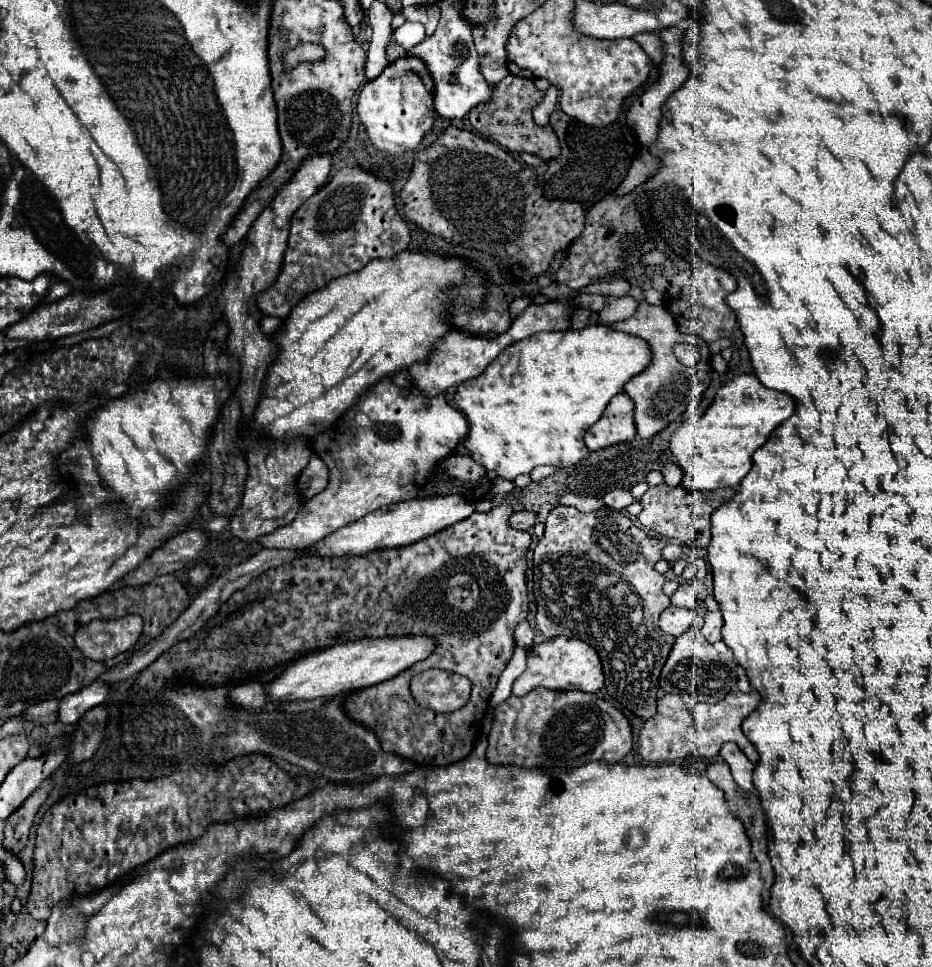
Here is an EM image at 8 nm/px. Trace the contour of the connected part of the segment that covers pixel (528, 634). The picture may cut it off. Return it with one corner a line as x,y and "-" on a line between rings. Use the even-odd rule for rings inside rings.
527,620
525,622
519,622
517,628
515,628
515,642
517,642
517,646
529,648
533,644
533,638
535,638
535,632
529,626
529,622

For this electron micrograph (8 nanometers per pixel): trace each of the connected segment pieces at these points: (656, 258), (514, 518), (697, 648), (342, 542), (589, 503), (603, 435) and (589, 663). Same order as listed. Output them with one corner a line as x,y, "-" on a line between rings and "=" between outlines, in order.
651,250
651,252
647,252
647,254
641,256
641,264
643,264
643,266
651,266
651,268
661,266
665,260
667,260
665,254
661,254
659,250
=
513,512
509,518
509,524
511,528
517,528
517,530
531,530
537,522
535,518
537,516
533,512
=
697,616
693,626
675,640
671,654
669,654
669,658
661,670
659,686
663,692
675,692
675,694
677,692
689,692
689,694
697,694
707,704
717,704
735,688
737,662
721,656
713,648
713,644
701,634
701,626
703,626
703,618
=
459,494
397,502
393,506
385,506
381,510
375,510
375,512
367,514
365,518
333,532
323,542
313,544
311,554
313,556
345,556
345,554
365,554
365,552
377,550
377,548
407,546
407,544
413,544
421,538
427,538
431,534
437,534
437,532
445,530
447,526
453,526
455,522
461,522
461,520
469,518
473,512
475,512
475,506
465,502
=
563,494
559,498
559,504
571,504
575,506
579,512
595,512
603,506
603,502
599,498
593,498
593,496
579,496
579,494
=
619,392
607,404
603,416
587,430
585,444
589,450
601,450
611,444
627,442
635,438
633,402
625,392
=
557,636
553,640
537,642
527,650
527,668
525,672
515,680
513,694
525,696
531,690
543,686
549,690
581,690
581,692
597,692
603,682
603,668
597,658
597,652
581,642
581,640
569,640
565,636

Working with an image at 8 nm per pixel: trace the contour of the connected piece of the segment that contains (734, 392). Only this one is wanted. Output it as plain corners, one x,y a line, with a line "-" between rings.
753,374
735,376
725,384
713,404
693,426
685,422
669,440
669,450
683,468
683,486
687,490
735,488
751,470
751,456
761,448
769,434
795,410
793,398
785,392
765,388

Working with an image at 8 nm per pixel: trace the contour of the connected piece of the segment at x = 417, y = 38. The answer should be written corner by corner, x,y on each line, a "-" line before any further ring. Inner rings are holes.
405,22
401,28
393,32
393,36
397,38
399,46
405,46
405,50
411,50
411,46
415,46
425,38
425,26
419,22

